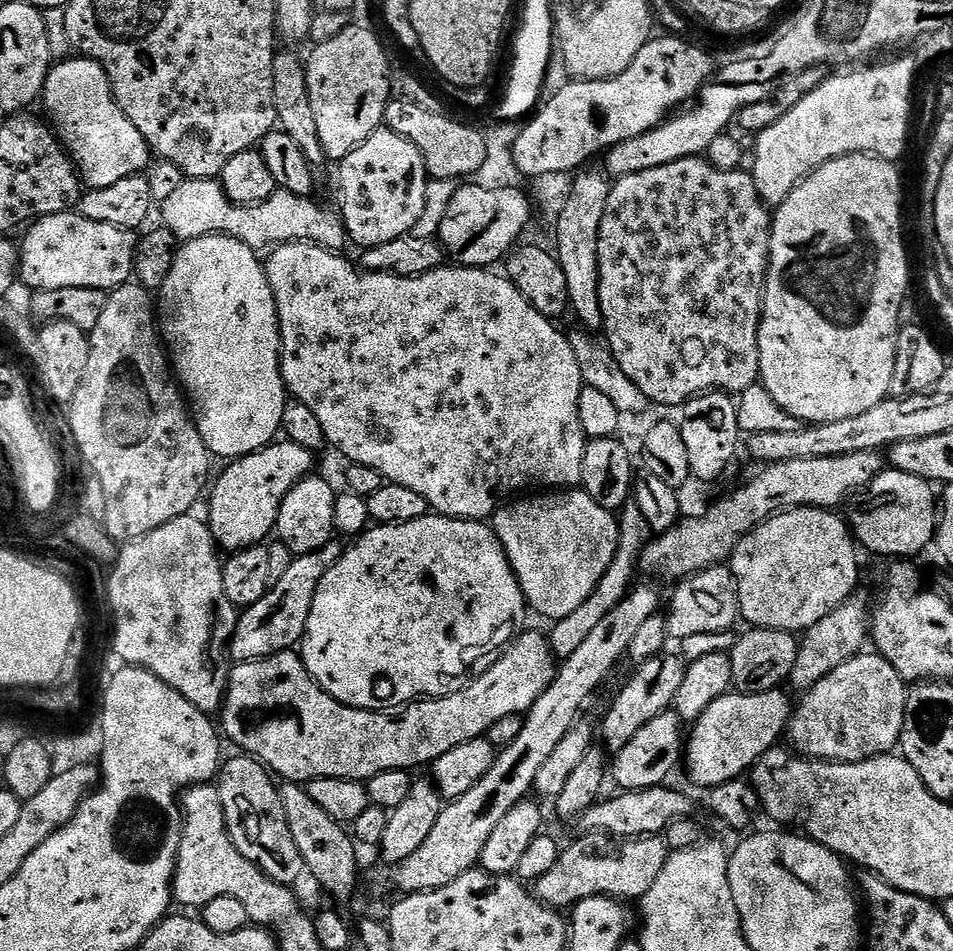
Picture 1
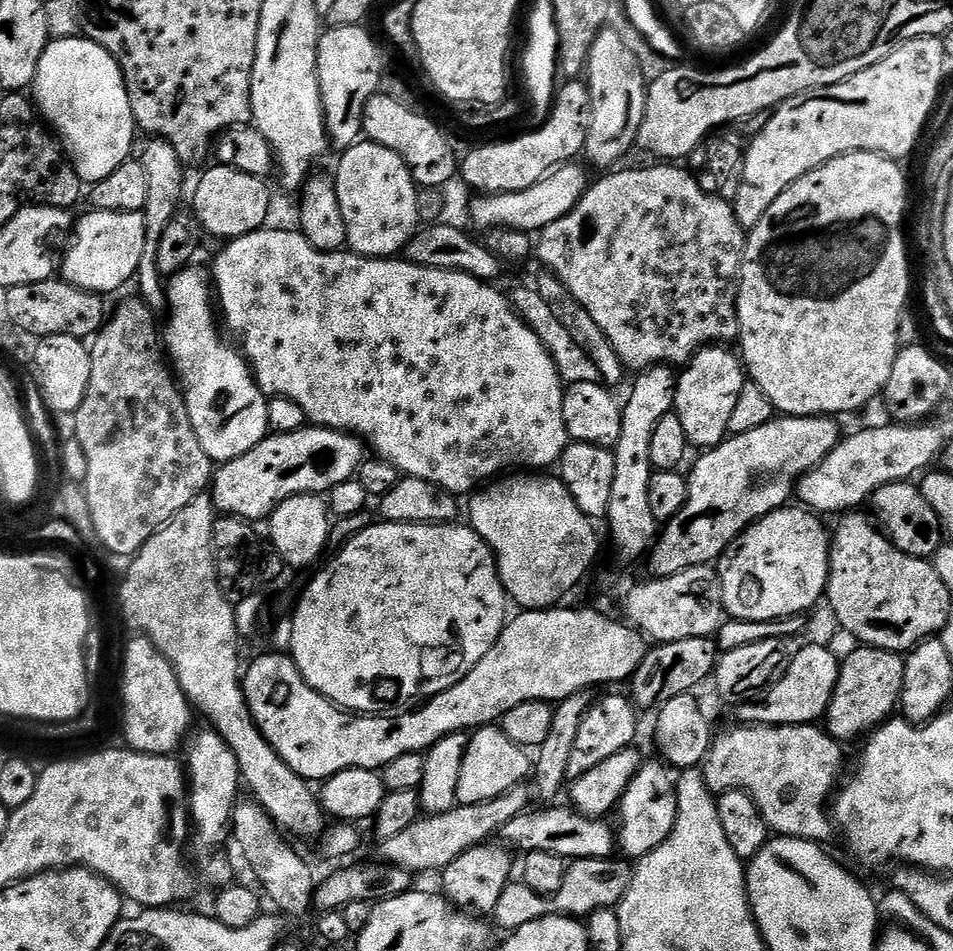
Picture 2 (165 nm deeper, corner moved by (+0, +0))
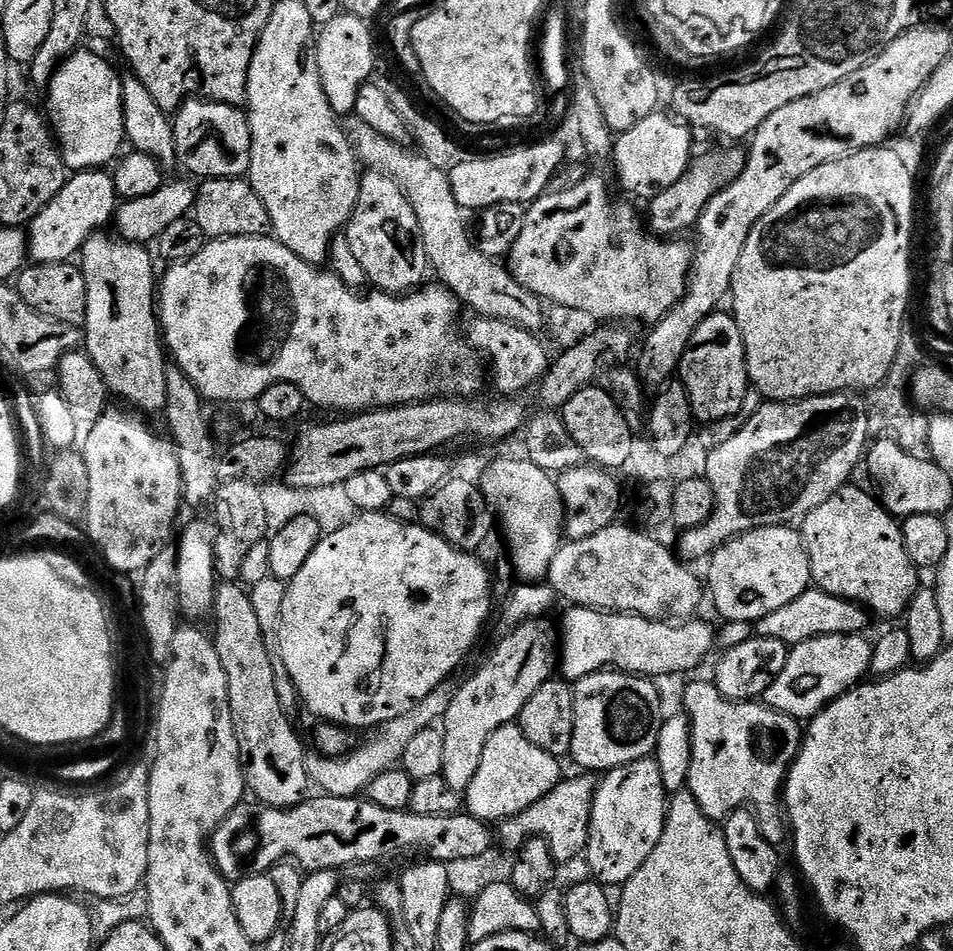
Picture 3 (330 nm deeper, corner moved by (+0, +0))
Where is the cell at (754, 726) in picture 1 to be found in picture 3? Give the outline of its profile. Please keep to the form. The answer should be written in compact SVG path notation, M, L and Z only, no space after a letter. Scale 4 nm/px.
M819 636L795 645L789 651L786 670L766 690L763 703L801 722L811 721L822 709L833 704L840 696L845 696L869 675L872 667L871 639L858 636Z

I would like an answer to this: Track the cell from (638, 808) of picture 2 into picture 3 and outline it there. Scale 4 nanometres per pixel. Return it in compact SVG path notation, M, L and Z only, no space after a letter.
M655 758L639 760L621 768L613 768L599 781L592 800L592 821L586 861L593 877L605 886L622 886L638 870L642 862L654 854L654 846L664 833L668 821L670 794L664 789L660 763Z

